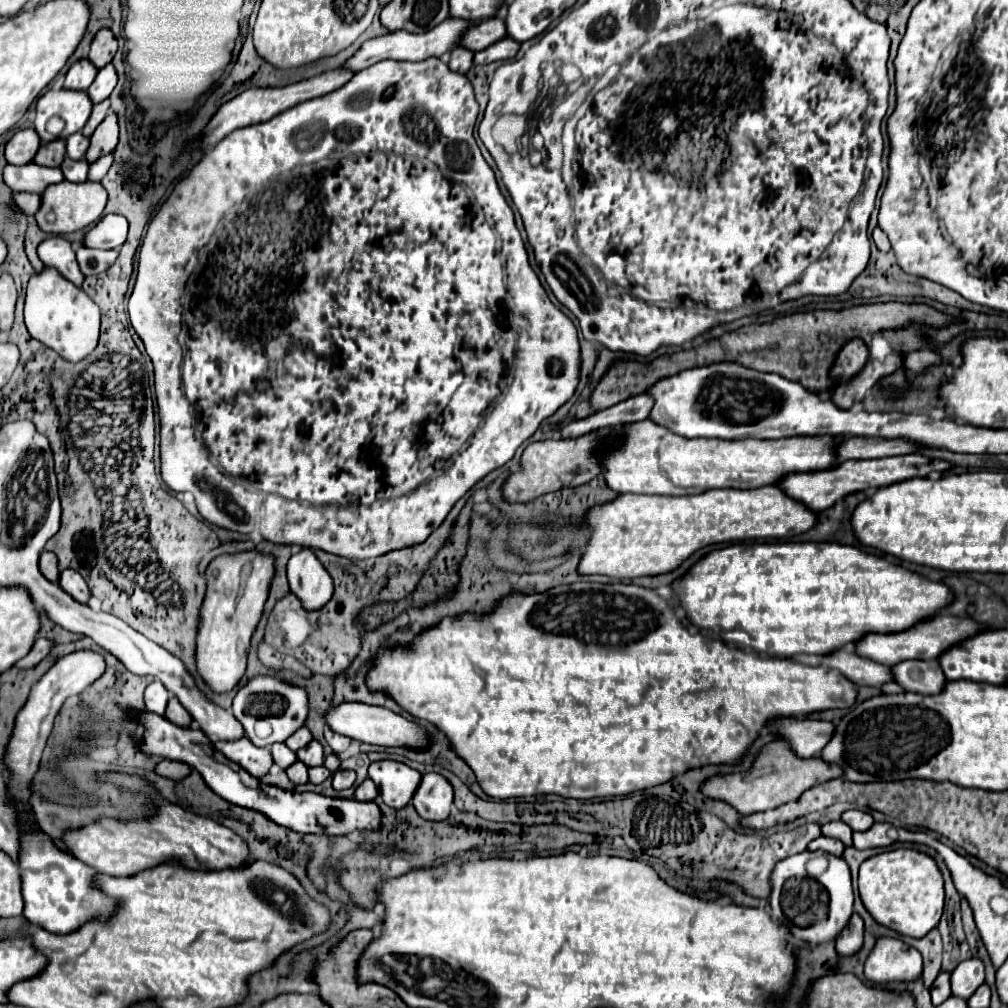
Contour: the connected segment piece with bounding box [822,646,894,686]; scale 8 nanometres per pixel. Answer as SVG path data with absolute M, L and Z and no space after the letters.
M850 646L832 652L824 658L822 664L828 668L836 668L858 686L882 686L886 682L894 682L892 666L882 666L870 658L858 656Z

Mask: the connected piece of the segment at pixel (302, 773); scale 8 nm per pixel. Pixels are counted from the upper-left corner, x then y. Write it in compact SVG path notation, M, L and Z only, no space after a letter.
M298 760L294 762L288 770L288 778L294 782L294 784L306 784L308 782L308 768Z

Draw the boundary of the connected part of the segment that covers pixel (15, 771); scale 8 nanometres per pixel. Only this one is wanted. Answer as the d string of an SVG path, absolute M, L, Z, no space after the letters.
M80 650L80 652L72 652L64 658L60 658L44 676L42 680L32 688L30 698L26 702L26 706L22 708L22 712L16 718L16 728L14 734L10 738L8 750L6 750L6 766L10 770L10 798L16 800L16 808L26 808L28 800L30 800L30 780L34 778L46 740L52 732L52 722L56 718L56 714L60 712L62 704L66 698L70 696L78 696L82 694L82 690L96 682L106 670L106 662L104 656L94 652L94 650Z

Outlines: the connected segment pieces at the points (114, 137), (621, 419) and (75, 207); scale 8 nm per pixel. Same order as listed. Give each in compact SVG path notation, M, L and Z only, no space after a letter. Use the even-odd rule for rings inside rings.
M108 114L104 122L96 128L96 132L90 136L90 146L86 150L86 160L92 164L98 158L110 154L118 144L118 118L116 114Z
M640 394L636 398L628 398L616 406L610 406L606 410L592 414L590 418L568 422L560 430L560 436L578 438L578 436L588 434L588 432L598 430L598 428L614 428L614 426L618 428L618 426L626 426L626 424L646 420L646 418L650 418L652 404L654 404L654 398L650 394Z
M64 180L64 182L48 186L42 192L42 204L36 212L36 222L38 222L40 230L44 230L48 234L68 234L68 232L76 232L76 230L82 230L82 228L98 222L104 212L104 206L106 206L106 190L100 182L72 184L72 182ZM48 212L54 214L54 222L46 220Z

